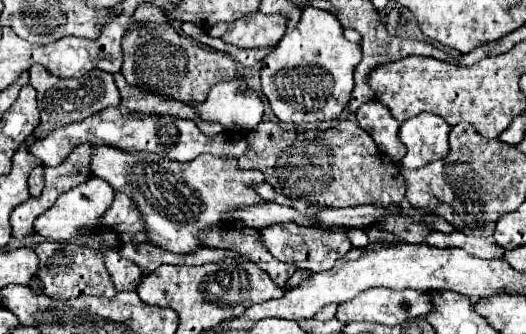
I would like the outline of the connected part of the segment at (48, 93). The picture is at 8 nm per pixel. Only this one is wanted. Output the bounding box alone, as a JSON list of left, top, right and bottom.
[30,65,120,137]

